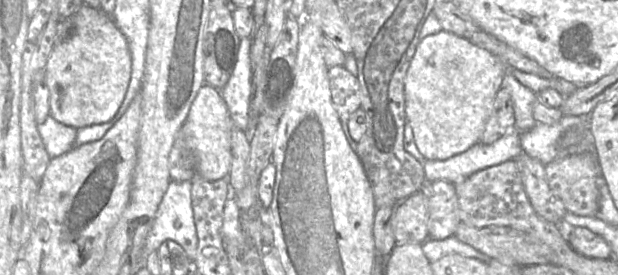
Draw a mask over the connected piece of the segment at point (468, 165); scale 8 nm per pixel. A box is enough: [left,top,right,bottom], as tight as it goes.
[423,126,521,183]

